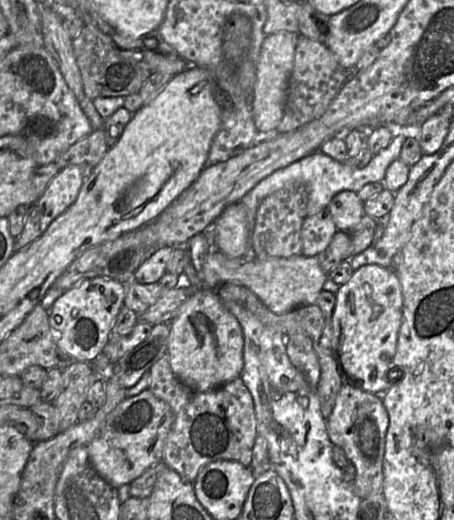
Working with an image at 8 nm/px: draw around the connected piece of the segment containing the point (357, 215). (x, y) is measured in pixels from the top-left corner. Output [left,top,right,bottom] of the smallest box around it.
[327,191,364,231]

